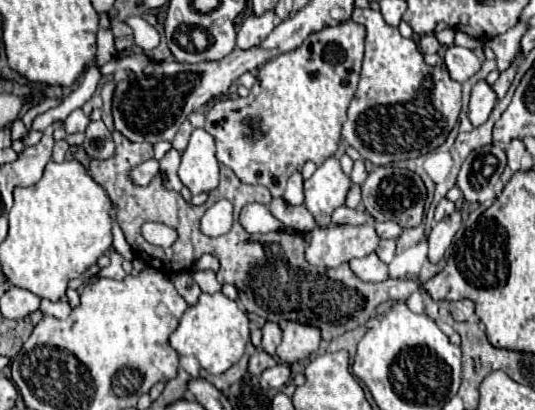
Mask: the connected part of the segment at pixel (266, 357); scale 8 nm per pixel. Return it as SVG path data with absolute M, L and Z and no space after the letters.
M258 350L252 358L250 358L250 364L248 364L248 370L250 370L250 374L254 374L254 376L260 376L266 368L272 368L272 366L276 366L278 362L276 362L276 358L274 356L270 356L270 354L266 354L264 350Z

